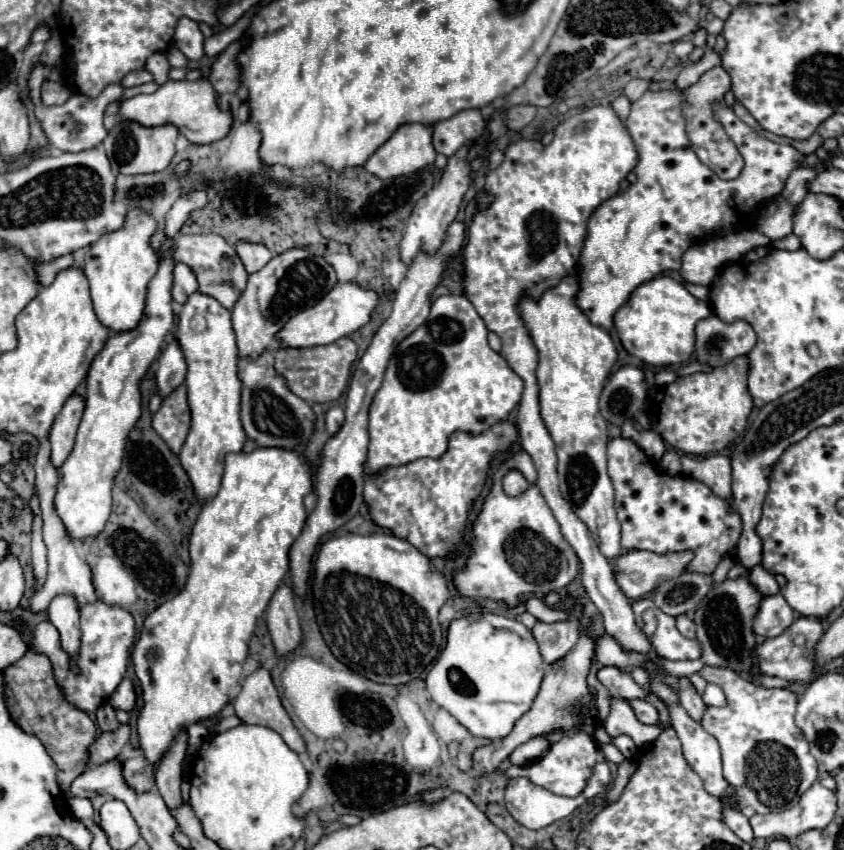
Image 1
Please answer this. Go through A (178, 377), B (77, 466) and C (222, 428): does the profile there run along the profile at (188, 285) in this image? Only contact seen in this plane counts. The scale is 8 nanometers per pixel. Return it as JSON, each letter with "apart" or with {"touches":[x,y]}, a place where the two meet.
{"A":"apart","B":{"touches":[172,285]},"C":{"touches":[187,298]}}

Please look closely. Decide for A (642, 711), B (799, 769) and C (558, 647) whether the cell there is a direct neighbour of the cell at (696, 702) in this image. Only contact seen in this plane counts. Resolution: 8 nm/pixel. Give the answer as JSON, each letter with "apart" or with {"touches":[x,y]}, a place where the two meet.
{"A":"apart","B":{"touches":[702,713]},"C":"apart"}

